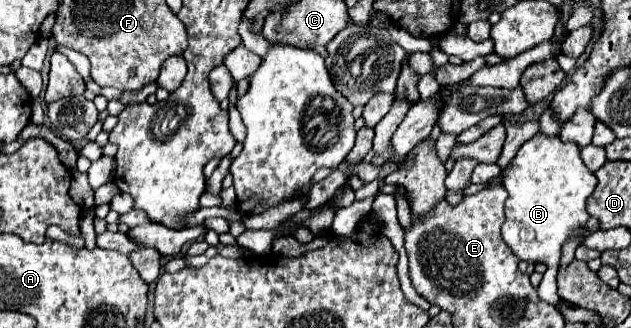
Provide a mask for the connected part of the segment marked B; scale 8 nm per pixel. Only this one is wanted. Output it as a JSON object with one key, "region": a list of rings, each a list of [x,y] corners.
{"region":[[[540,133],[518,149],[516,157],[510,161],[504,173],[508,199],[502,237],[516,257],[530,263],[546,263],[548,269],[537,293],[540,300],[556,306],[560,301],[556,275],[562,247],[566,241],[580,239],[584,235],[586,223],[590,219],[586,213],[586,201],[594,193],[598,179],[582,163],[578,145],[564,143],[560,137],[546,137]]]}

